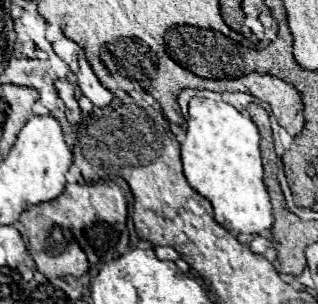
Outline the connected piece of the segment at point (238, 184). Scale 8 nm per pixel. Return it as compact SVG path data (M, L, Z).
M208 98L190 100L182 164L188 184L210 200L214 220L232 234L260 234L274 222L272 204L262 182L262 158L256 124L234 106Z

